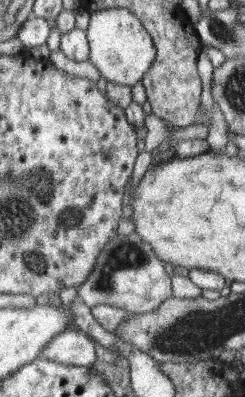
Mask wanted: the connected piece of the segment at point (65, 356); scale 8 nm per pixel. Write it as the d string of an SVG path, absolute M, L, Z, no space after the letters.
M66 330L55 335L52 341L43 349L41 359L62 363L62 365L77 365L87 367L96 363L95 341L83 331Z

